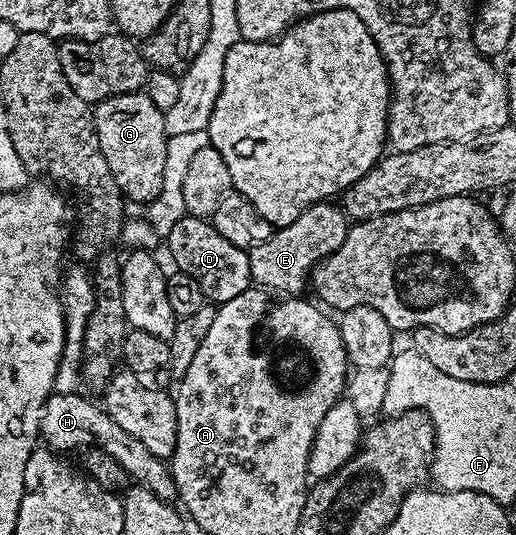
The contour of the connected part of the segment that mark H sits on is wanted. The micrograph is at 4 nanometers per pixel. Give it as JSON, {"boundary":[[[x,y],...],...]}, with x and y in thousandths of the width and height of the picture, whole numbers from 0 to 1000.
{"boundary":[[[105,733],[93,742],[83,761],[78,815],[85,834],[101,845],[128,847],[138,839],[167,837],[172,826],[188,828],[194,841],[211,849],[223,864],[233,865],[246,888],[264,903],[281,908],[314,936],[333,938],[343,927],[341,903],[333,893],[326,867],[304,856],[275,824],[250,813],[223,791],[198,759],[188,759],[157,738]]]}

